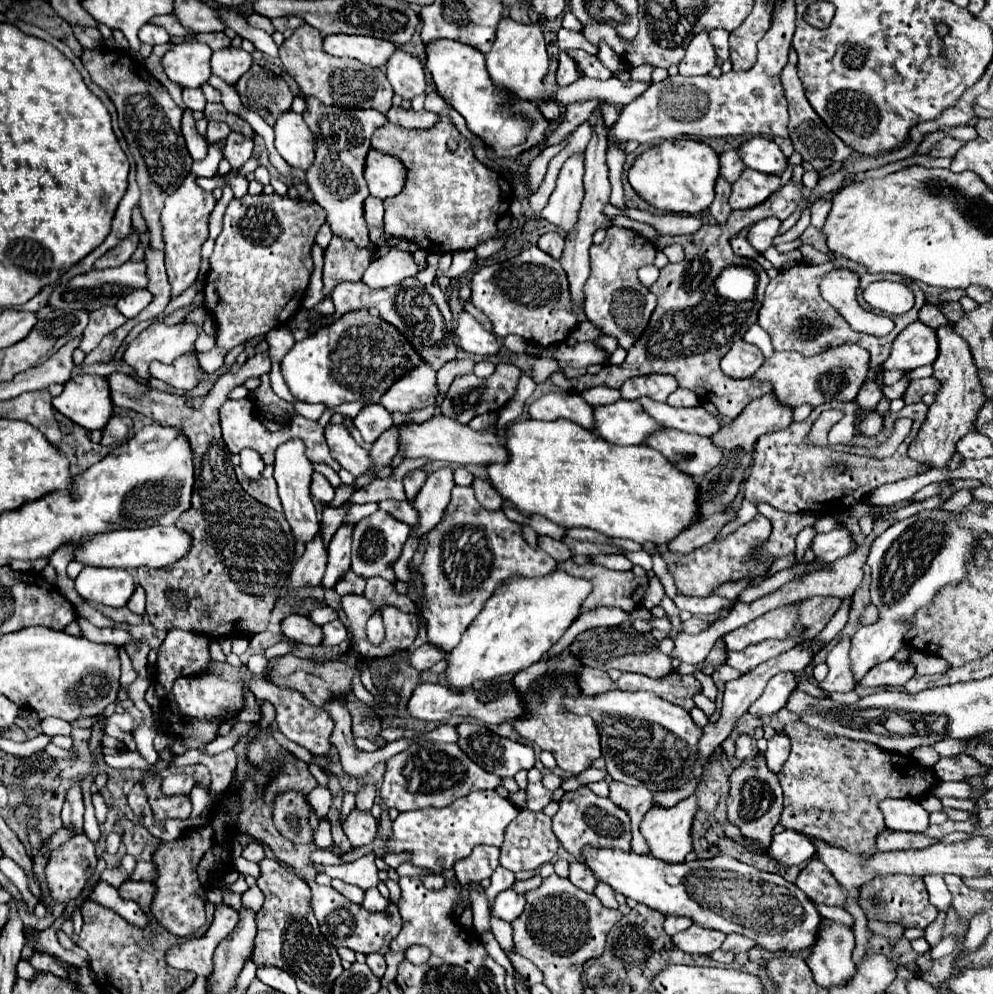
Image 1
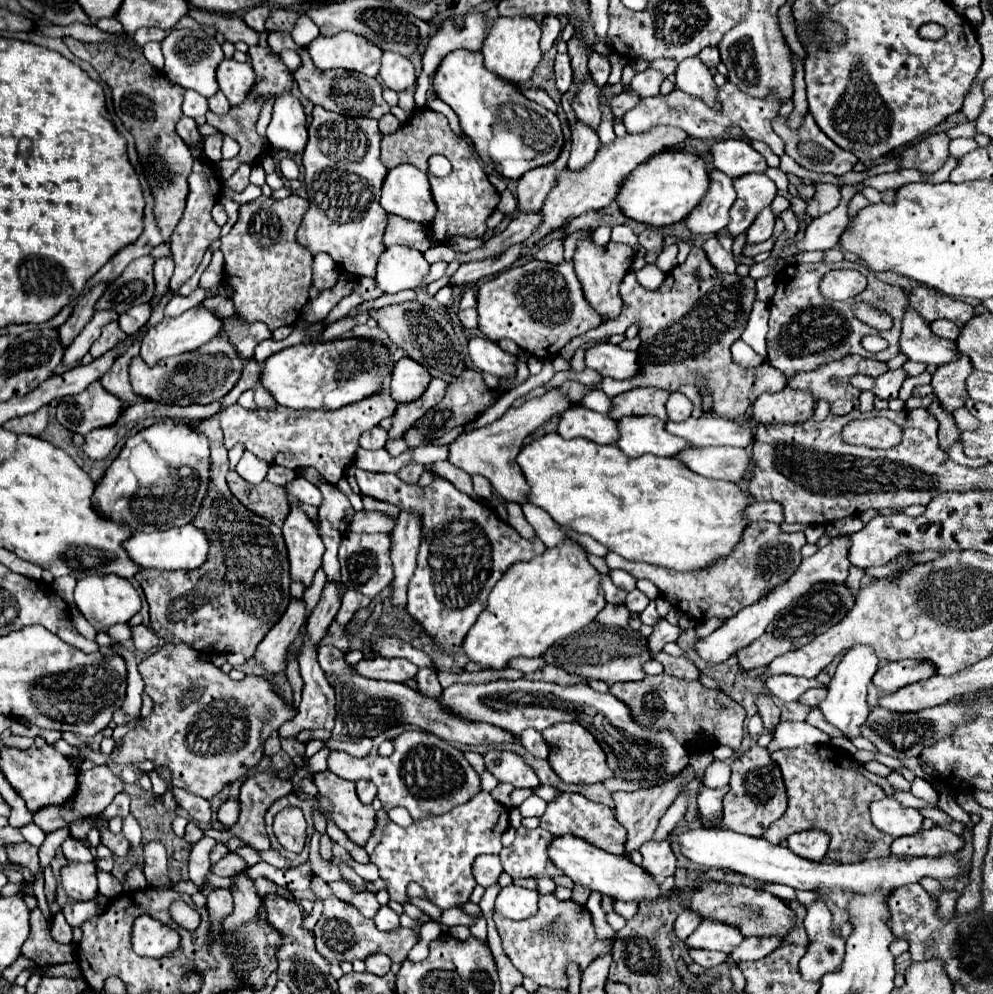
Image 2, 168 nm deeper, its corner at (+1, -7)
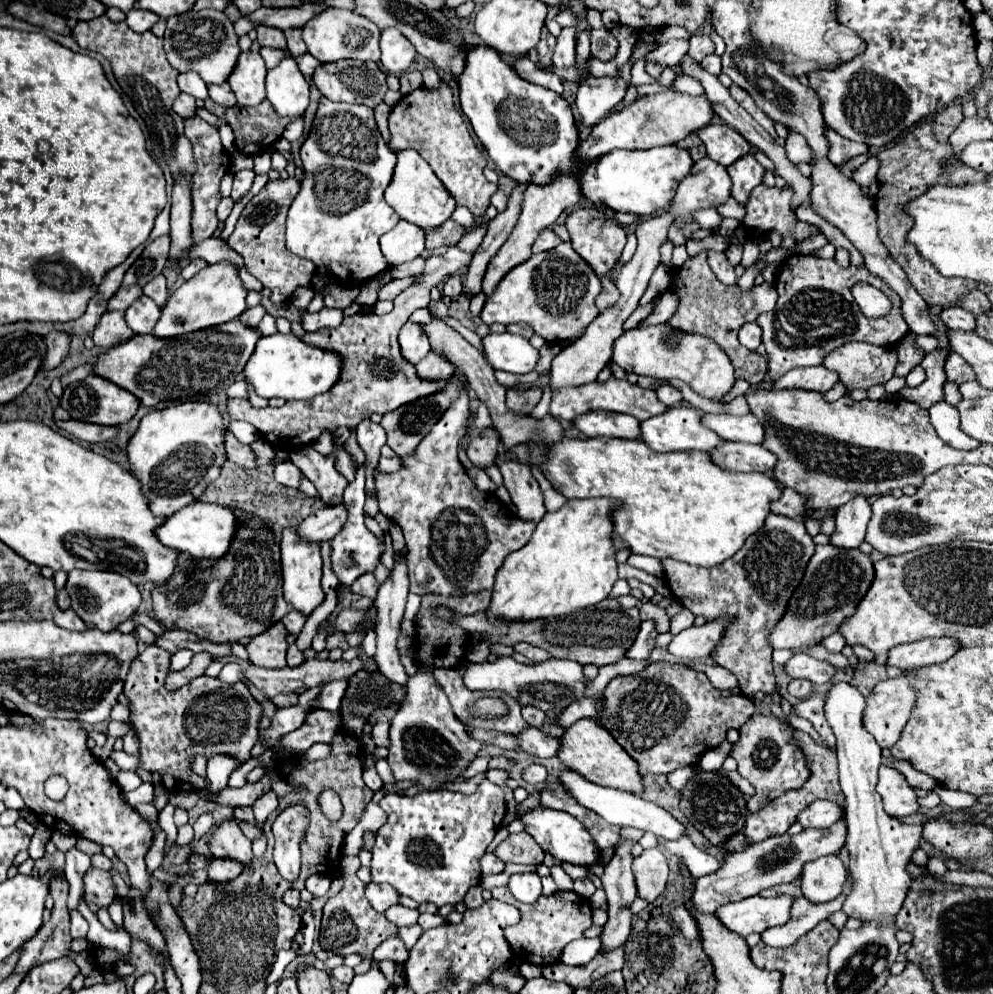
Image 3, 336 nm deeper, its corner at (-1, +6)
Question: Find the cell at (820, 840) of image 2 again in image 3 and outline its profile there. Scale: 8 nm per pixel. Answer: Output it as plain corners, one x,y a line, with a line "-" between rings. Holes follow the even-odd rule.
818,799
814,803
810,803
800,815
798,821
802,823
804,829
812,827
812,829
828,829
830,825
834,825
838,819
842,819
844,809
838,803
832,801
824,801

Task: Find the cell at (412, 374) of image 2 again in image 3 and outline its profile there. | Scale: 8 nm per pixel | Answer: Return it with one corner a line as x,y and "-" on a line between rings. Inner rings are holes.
406,321
400,329
400,347
402,347
402,355
412,365
416,365
422,357
426,357
430,351
430,341
428,341
422,325

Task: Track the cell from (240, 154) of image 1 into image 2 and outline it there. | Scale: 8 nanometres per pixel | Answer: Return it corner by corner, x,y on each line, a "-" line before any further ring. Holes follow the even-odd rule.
240,164
238,170
226,180
226,184
228,184
232,190
240,192
240,190
244,190
244,188
248,186
248,176
250,176
250,166
248,166
248,164

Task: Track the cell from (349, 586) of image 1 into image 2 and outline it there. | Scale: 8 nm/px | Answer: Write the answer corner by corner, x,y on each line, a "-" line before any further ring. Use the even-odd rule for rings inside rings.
347,590
344,592
344,598
342,598
342,606
340,606
338,614
336,614
336,622
342,624
342,626
348,624
350,618
354,616
354,612
360,610
360,608
364,608
364,606
368,606
370,602
371,599
358,592
358,590

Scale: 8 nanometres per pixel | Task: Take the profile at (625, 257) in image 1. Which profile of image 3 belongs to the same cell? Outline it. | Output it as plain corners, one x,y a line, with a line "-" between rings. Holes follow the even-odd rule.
584,207
584,209
574,209
568,217
566,217
566,229
570,233
570,243
574,247
574,251
600,275
604,277
616,263
616,259
620,257
624,243
626,243
626,231
624,227
608,217
606,213
598,211
596,207

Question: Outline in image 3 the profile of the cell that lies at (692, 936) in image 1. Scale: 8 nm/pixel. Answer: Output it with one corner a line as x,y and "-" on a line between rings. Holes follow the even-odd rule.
756,895
738,903
722,905
716,913
730,931
748,937
750,933
764,933
768,927
784,925
790,919
792,901
794,897
790,895
776,895
770,899

